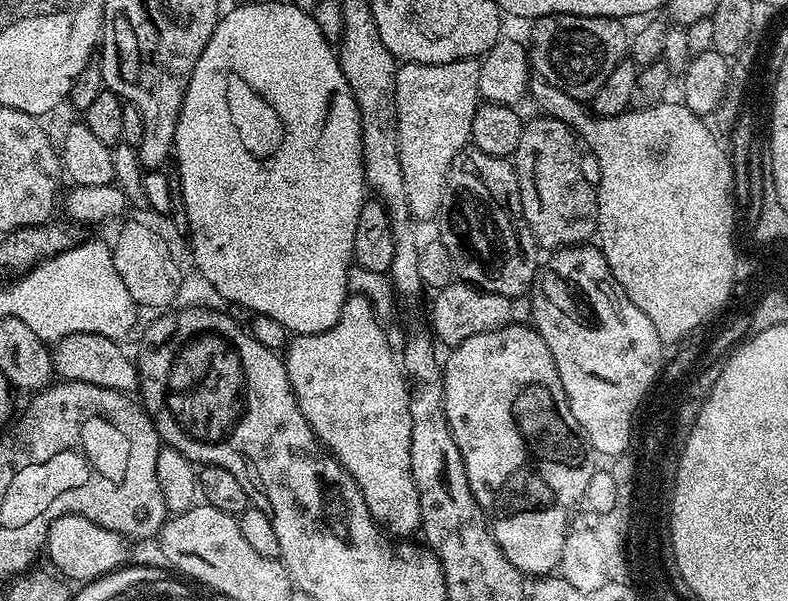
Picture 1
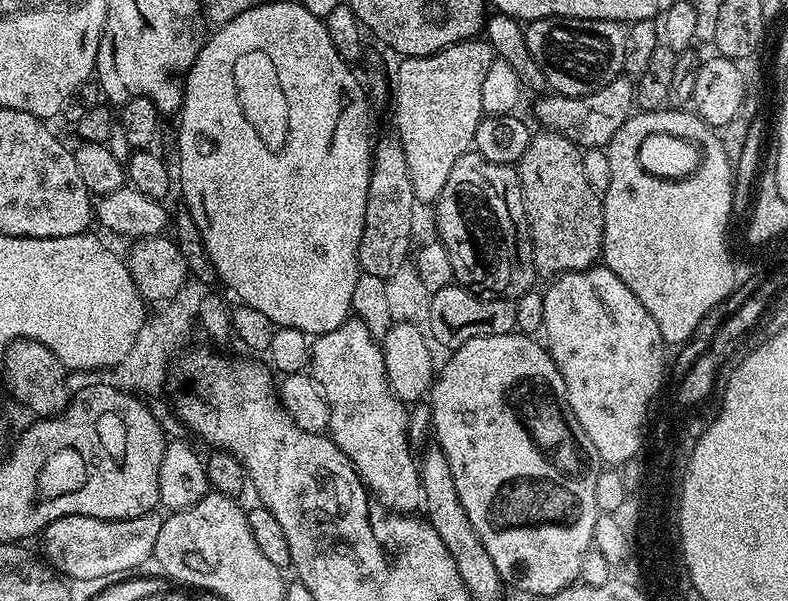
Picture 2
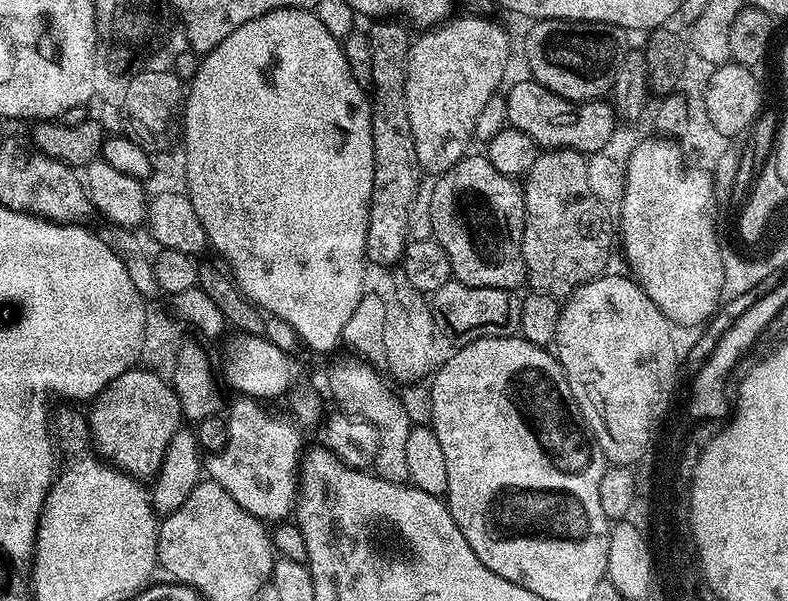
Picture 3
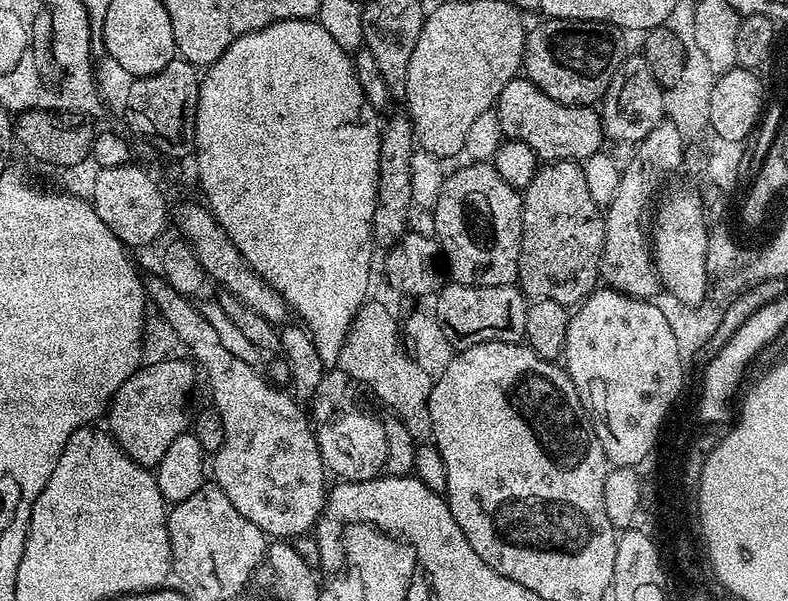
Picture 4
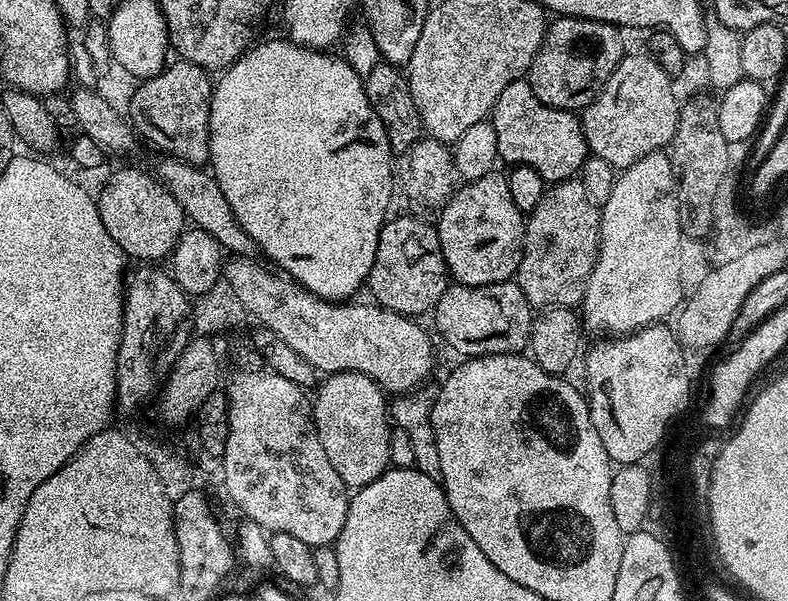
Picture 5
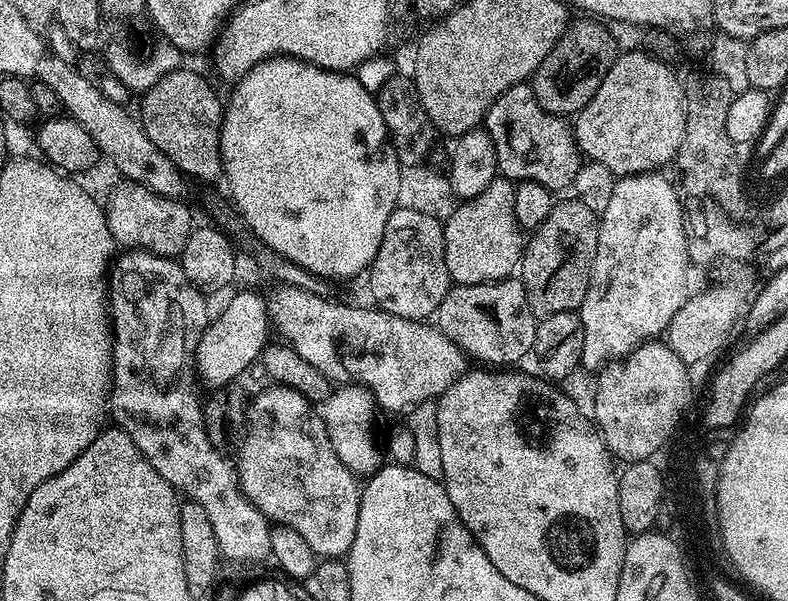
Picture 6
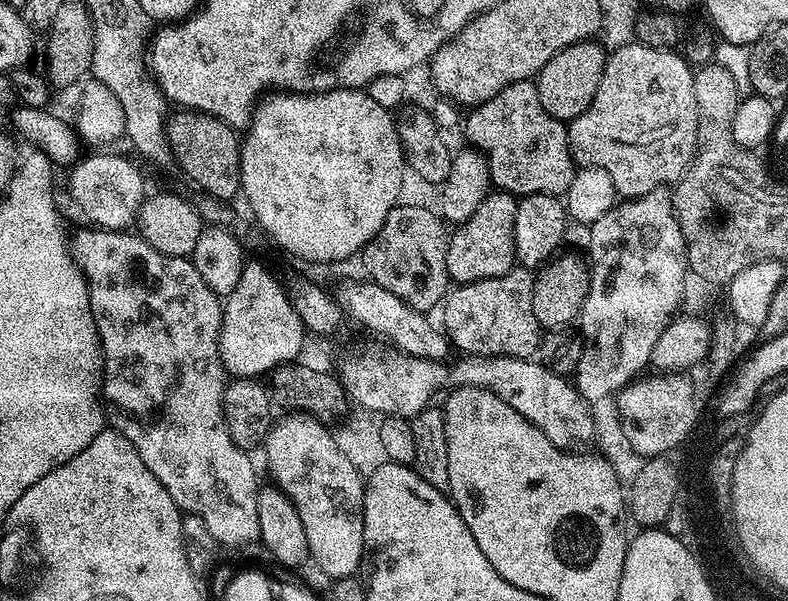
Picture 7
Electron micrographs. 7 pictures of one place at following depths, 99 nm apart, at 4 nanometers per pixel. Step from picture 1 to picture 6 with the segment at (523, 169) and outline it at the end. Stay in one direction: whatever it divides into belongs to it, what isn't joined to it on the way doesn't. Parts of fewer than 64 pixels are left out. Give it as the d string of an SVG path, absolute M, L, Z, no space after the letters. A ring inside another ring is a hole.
M569 198L565 204L553 203L546 222L527 237L524 255L520 257L518 276L524 281L524 289L528 295L532 313L537 318L559 312L575 312L579 309L580 303L586 298L586 290L592 277L592 259L598 246L599 229L597 213L590 211L586 206L582 206L579 200Z

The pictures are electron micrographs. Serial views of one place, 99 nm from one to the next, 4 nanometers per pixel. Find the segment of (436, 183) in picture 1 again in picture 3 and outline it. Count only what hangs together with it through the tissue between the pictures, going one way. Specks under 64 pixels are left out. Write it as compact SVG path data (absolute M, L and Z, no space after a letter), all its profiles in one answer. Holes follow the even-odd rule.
M460 14L447 22L425 31L411 41L408 50L408 73L406 90L406 110L410 114L410 130L414 130L414 151L425 173L449 172L469 151L468 143L473 143L476 134L478 114L490 97L497 95L504 67L508 64L508 36L495 23L495 19Z

